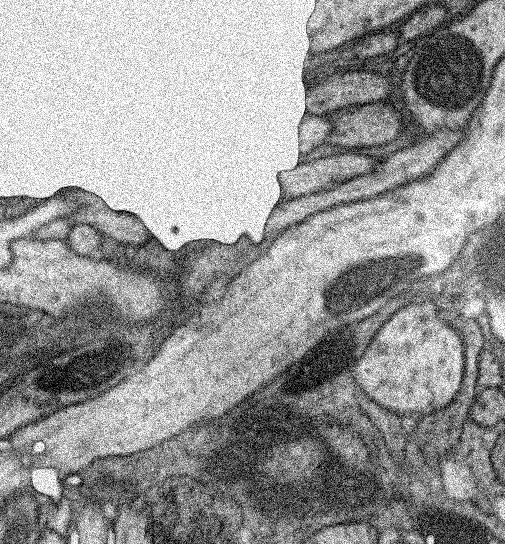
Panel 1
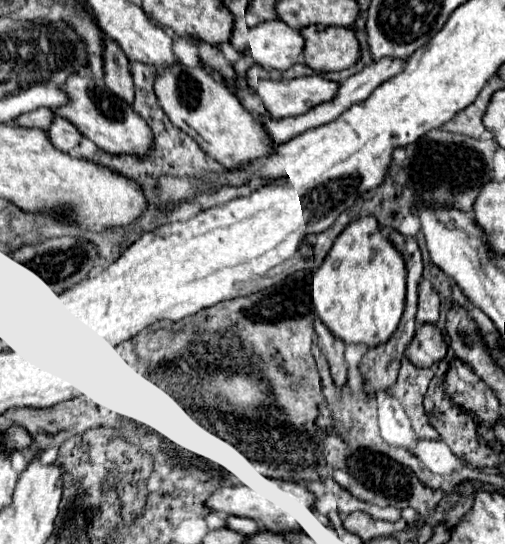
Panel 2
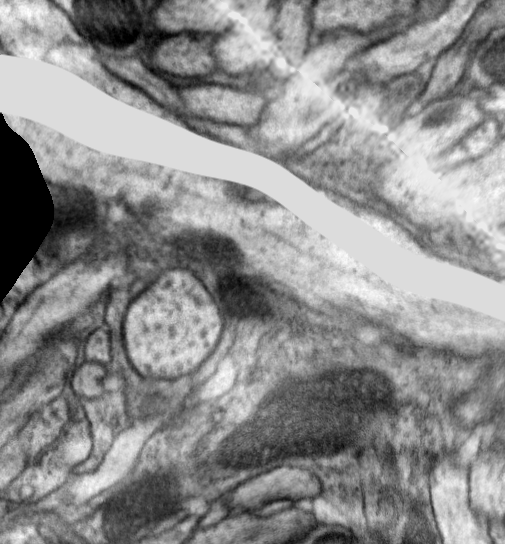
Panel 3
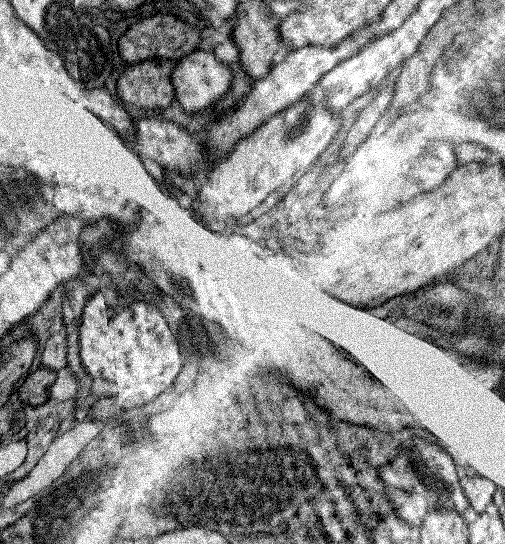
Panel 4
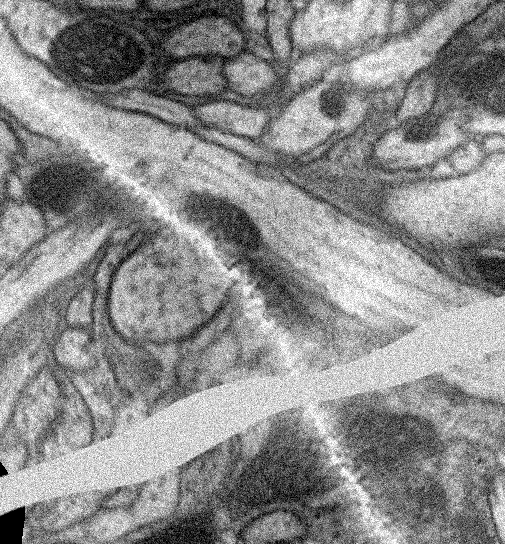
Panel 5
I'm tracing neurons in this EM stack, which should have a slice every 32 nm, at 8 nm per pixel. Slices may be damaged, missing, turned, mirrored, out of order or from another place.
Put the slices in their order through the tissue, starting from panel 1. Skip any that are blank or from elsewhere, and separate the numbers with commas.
1, 2, 5, 3, 4

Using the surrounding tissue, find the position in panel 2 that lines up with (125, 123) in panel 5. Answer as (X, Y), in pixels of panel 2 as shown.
(399, 90)

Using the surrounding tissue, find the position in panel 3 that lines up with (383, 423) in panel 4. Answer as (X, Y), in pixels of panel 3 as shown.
(468, 340)

